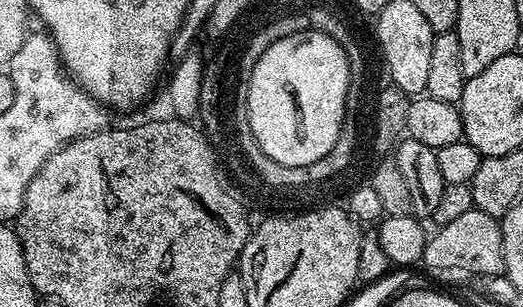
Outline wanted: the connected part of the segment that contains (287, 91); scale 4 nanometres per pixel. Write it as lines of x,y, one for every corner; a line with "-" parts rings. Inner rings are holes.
308,28
269,44
257,60
248,86
249,128
261,152
286,166
321,160
337,144
350,82
346,53
320,31

